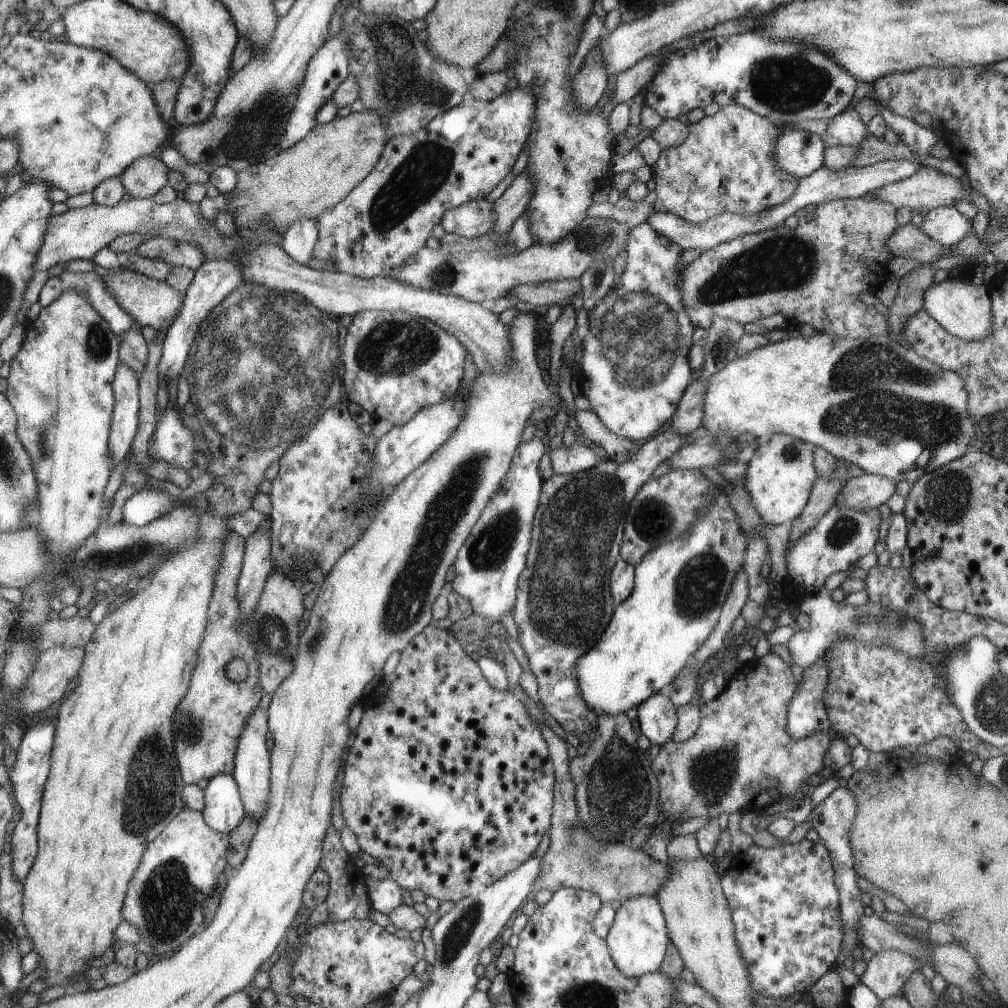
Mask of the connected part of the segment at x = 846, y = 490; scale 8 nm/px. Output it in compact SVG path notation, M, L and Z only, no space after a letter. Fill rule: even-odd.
M862 474L847 480L846 486L835 496L835 502L855 510L878 508L895 493L896 487L895 480L875 474Z

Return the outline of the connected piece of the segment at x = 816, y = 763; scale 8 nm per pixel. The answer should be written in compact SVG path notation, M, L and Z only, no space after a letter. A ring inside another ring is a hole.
M768 653L762 658L753 658L737 668L735 674L733 674L726 683L726 687L723 691L712 700L703 702L703 705L699 707L700 722L695 733L684 742L665 742L665 744L660 746L659 754L652 760L653 764L655 764L655 772L659 772L659 808L662 809L664 822L668 822L669 819L671 819L671 823L674 821L674 823L678 825L683 821L689 820L689 818L701 816L701 818L707 820L717 819L722 813L729 815L736 811L742 814L749 811L762 813L775 808L784 808L783 803L785 801L787 804L794 804L791 810L798 809L808 790L812 788L811 785L806 784L807 778L810 775L817 774L824 766L824 758L827 748L830 747L830 740L833 734L828 732L815 732L813 736L807 736L806 739L794 740L794 738L786 732L787 708L795 692L795 678L793 678L793 674L791 674L791 670L789 670L789 663L785 664L785 662L775 654Z

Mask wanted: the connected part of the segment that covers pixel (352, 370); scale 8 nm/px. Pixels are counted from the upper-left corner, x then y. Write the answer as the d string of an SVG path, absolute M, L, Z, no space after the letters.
M369 310L352 316L351 324L344 331L343 338L343 388L347 388L347 400L359 404L368 412L373 421L387 420L393 425L409 422L419 410L449 400L455 394L465 352L457 338L445 334L445 330L433 321L411 317L401 310L393 313Z

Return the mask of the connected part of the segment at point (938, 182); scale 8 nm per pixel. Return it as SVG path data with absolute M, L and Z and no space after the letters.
M919 168L915 174L911 174L909 178L904 180L888 183L880 188L875 188L867 192L871 196L875 197L875 200L885 202L885 204L891 204L896 210L899 208L907 208L911 212L916 209L922 209L923 211L928 211L935 209L939 206L949 206L952 207L957 200L968 200L978 212L983 212L987 215L987 210L989 210L989 204L983 196L979 196L979 192L975 192L973 188L965 188L961 184L961 180L953 178L949 175L941 174L933 168Z

